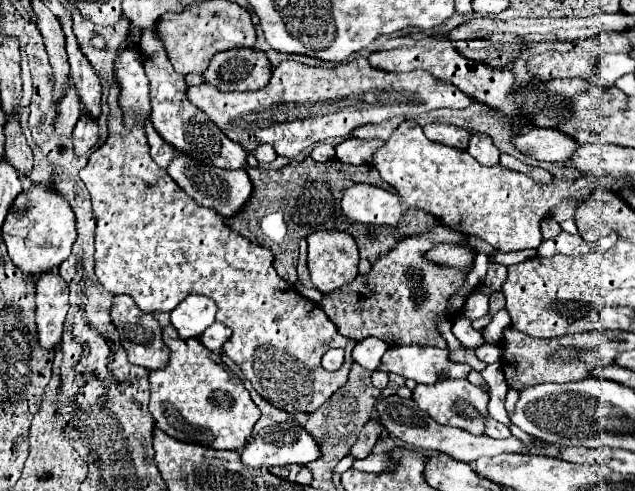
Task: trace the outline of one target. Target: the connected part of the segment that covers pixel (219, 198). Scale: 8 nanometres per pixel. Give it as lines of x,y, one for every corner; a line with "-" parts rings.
149,120
149,126
145,126
145,134
147,134
147,140
149,140
149,146
151,146
151,156
153,160
157,162
157,166
161,170
165,170
175,182
179,188
183,188
199,206
203,208
211,208
215,212
219,212
223,218
233,218
237,216
245,204
249,202
251,194
253,194
253,184
251,184
251,178
247,176
245,170
221,170
221,168
215,168
215,166
199,166
195,164
187,154
181,154
179,150
173,150
167,142
161,142
159,134
155,134
155,130
151,128
151,120

